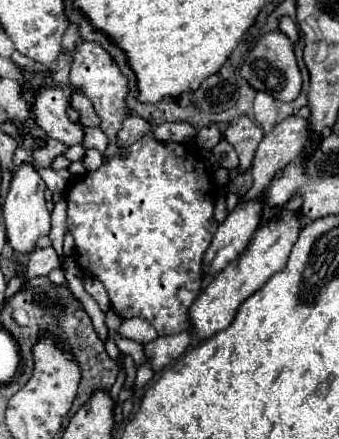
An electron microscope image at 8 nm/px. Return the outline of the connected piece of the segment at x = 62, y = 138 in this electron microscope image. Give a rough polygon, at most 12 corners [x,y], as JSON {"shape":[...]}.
{"shape":[[49,86],[21,98],[37,124],[65,146],[83,142],[83,124],[67,116],[71,90]]}

